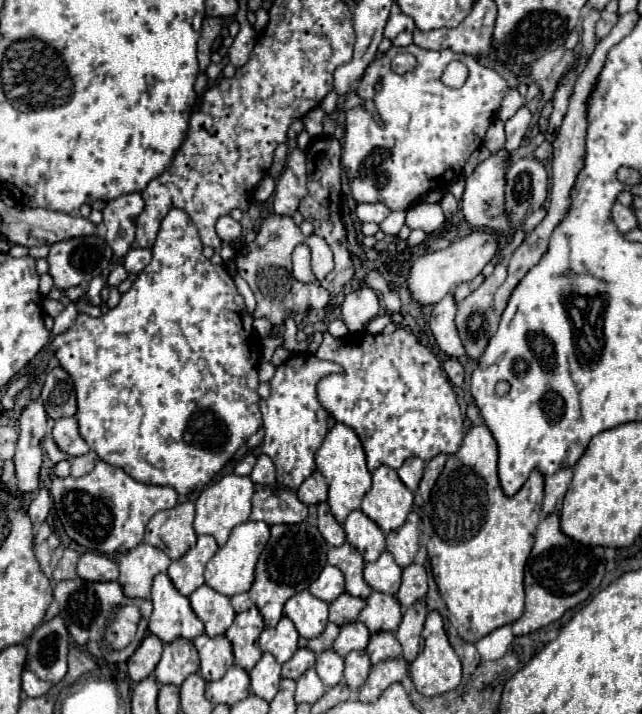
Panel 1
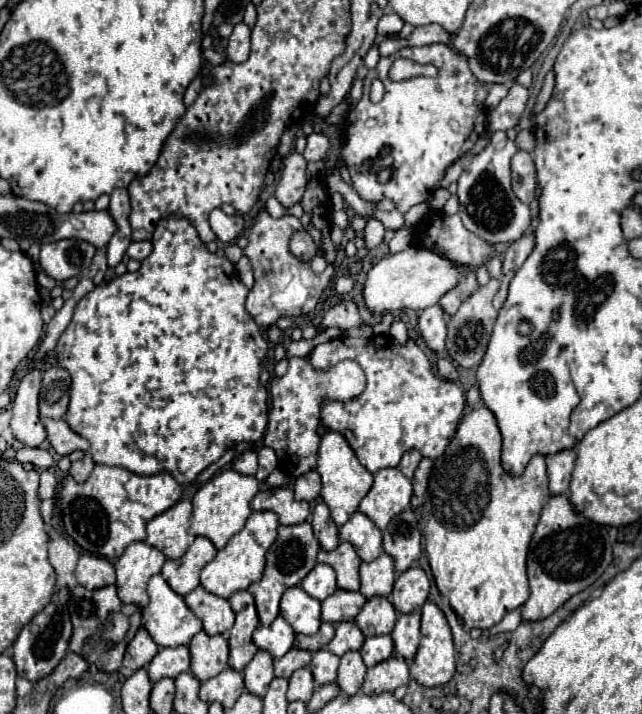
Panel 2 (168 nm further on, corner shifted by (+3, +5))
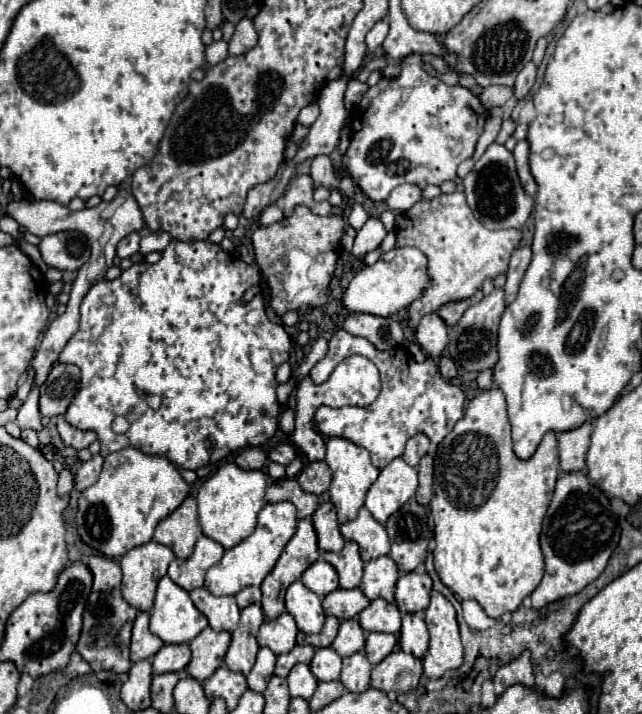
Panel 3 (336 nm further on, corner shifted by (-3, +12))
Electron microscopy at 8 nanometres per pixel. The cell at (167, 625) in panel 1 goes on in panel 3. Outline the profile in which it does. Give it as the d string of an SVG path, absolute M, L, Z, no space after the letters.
M164 576L158 582L154 608L150 612L150 632L156 634L166 644L184 644L184 642L190 642L192 638L196 638L206 626L208 626L206 616L192 604L188 592L182 590L178 584L174 584L168 576Z

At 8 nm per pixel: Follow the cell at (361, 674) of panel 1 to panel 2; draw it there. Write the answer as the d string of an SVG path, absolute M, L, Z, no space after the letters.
M348 651L346 655L340 657L340 667L338 667L338 679L336 683L346 695L354 695L360 691L362 683L366 677L366 665L360 657L358 651Z

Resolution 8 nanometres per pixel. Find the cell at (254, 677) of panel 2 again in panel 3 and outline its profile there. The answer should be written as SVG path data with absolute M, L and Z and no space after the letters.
M260 648L256 662L254 662L250 674L246 676L248 688L254 690L254 692L264 692L268 680L274 676L274 664L276 664L274 652L268 650L268 648Z

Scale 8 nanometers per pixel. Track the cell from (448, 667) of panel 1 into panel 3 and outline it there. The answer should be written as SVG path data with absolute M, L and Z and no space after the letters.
M432 590L430 606L424 612L430 632L430 648L422 660L428 678L440 678L448 670L456 670L464 662L464 650L456 624L454 606L436 590Z

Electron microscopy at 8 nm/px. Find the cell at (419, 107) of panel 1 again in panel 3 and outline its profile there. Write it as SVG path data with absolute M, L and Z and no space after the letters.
M410 54L404 58L400 76L382 78L376 86L372 86L354 110L354 116L360 118L352 120L354 134L346 154L342 156L342 166L370 200L384 202L390 192L404 182L426 188L428 184L440 186L446 180L454 180L458 164L474 154L474 146L486 124L488 110L468 88L446 86L440 78L424 72L420 54Z

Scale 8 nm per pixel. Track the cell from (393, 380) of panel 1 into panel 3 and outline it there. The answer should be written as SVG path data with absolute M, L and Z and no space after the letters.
M338 330L332 336L332 340L328 342L328 354L310 370L312 382L322 384L330 376L334 366L340 364L340 360L354 354L366 356L370 362L378 366L380 378L382 378L380 396L376 398L376 402L372 402L366 408L320 406L314 414L314 426L322 436L330 436L330 438L340 436L366 448L372 454L372 464L378 470L382 470L394 458L404 454L404 444L408 438L422 432L432 440L432 444L440 444L444 436L452 432L454 424L462 418L464 394L458 386L446 382L440 376L434 360L428 358L426 362L420 364L402 346L380 352L366 338L352 336L344 330Z

